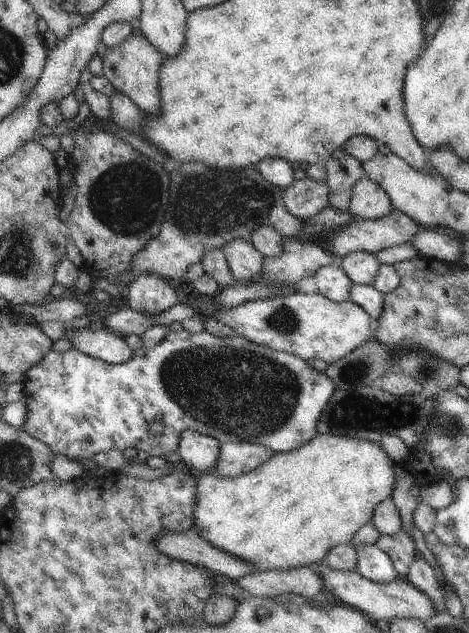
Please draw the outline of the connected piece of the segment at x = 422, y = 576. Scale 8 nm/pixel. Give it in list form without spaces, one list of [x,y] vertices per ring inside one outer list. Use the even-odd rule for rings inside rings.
[[[416,558],[405,579],[408,583],[413,584],[417,590],[427,594],[433,600],[435,615],[447,610],[442,586],[439,585],[439,580],[435,576],[435,570],[429,565],[427,560]]]

